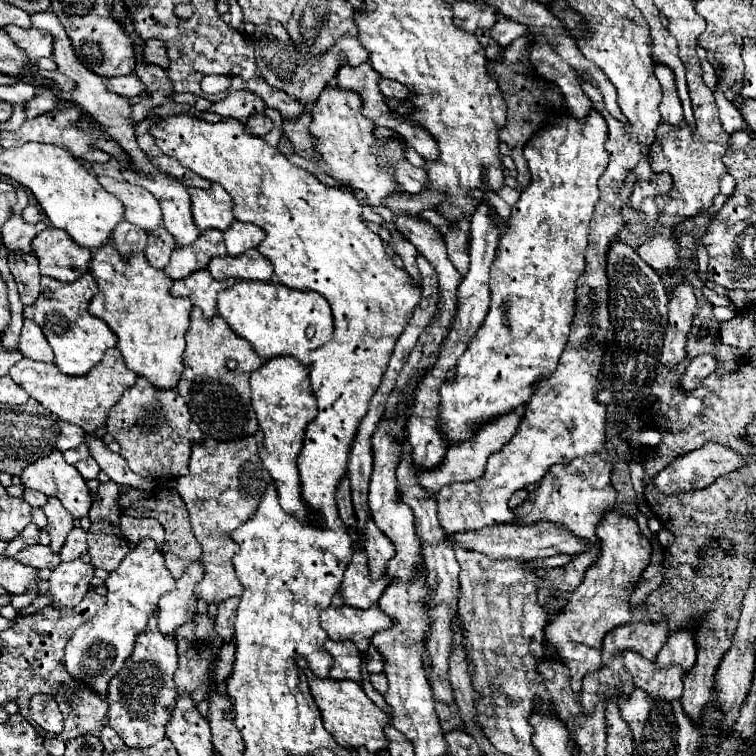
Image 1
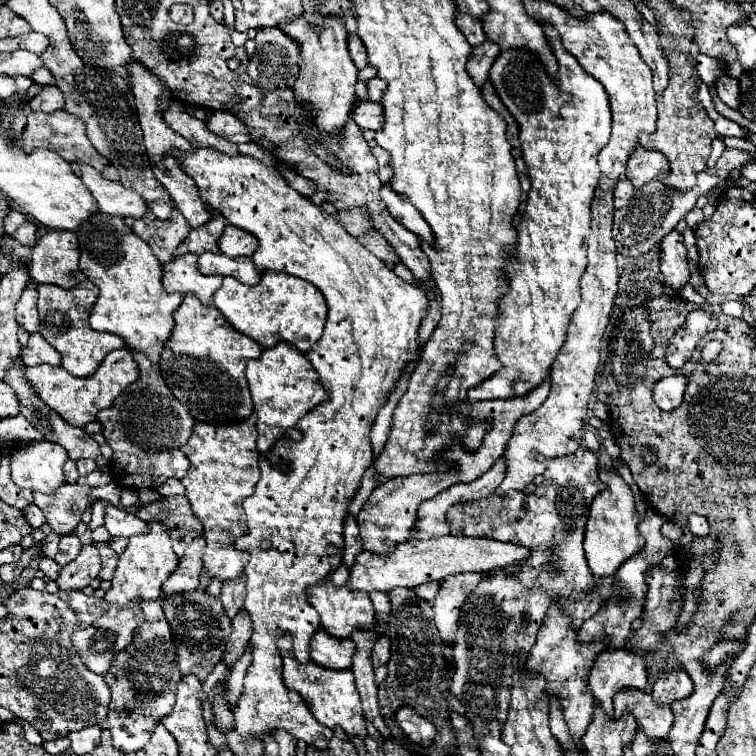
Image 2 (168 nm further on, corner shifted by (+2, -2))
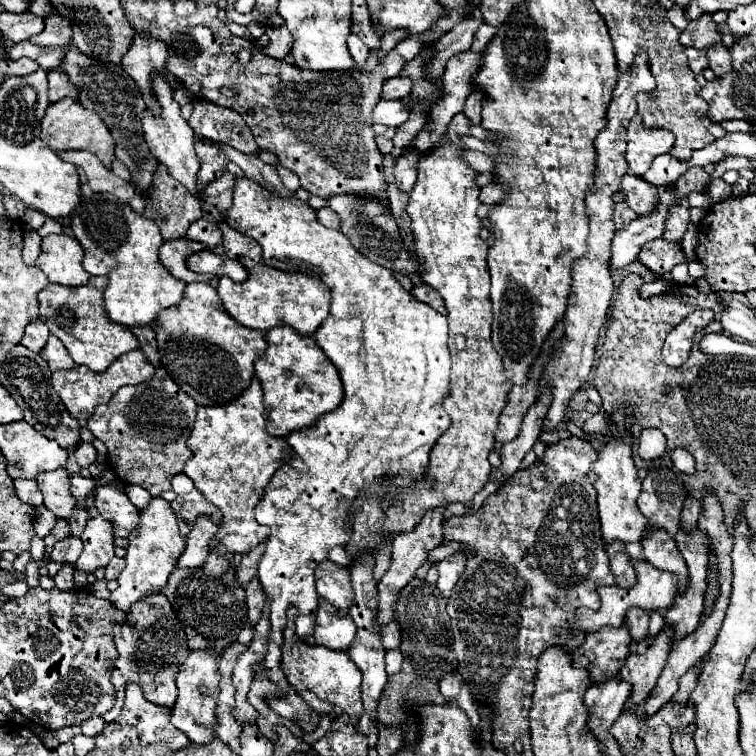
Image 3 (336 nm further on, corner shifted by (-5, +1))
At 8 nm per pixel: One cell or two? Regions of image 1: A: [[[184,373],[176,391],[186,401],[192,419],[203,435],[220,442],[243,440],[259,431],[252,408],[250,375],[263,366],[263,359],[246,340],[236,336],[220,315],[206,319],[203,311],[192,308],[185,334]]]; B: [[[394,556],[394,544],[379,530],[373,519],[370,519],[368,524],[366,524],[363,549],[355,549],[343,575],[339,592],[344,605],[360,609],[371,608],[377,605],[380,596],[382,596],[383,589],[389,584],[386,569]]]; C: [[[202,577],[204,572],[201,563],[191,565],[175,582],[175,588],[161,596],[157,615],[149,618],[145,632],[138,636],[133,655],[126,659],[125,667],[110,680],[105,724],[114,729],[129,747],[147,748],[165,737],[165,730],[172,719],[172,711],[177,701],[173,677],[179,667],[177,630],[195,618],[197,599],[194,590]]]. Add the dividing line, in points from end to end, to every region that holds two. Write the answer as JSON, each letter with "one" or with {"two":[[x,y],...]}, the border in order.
{"A":"one","B":{"two":[[364,549],[367,559],[368,576],[372,580],[377,580],[385,575]]},"C":{"two":[[157,615],[157,627],[163,634],[176,641]]}}

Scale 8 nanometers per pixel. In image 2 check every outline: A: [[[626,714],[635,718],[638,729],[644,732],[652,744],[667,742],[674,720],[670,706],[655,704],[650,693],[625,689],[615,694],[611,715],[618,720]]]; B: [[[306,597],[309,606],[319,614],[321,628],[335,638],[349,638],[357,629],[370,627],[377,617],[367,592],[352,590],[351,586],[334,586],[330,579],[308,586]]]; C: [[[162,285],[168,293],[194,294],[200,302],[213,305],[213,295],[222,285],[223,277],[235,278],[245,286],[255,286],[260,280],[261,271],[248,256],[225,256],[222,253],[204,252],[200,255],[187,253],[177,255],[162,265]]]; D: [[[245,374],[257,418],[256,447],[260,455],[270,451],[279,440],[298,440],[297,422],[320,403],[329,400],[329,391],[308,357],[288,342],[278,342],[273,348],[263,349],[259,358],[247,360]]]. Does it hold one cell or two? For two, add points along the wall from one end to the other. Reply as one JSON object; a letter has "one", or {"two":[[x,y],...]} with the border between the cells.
{"A":"one","B":"one","C":{"two":[[199,255],[196,260],[196,267],[202,273],[206,275],[216,274],[222,277]]},"D":"one"}

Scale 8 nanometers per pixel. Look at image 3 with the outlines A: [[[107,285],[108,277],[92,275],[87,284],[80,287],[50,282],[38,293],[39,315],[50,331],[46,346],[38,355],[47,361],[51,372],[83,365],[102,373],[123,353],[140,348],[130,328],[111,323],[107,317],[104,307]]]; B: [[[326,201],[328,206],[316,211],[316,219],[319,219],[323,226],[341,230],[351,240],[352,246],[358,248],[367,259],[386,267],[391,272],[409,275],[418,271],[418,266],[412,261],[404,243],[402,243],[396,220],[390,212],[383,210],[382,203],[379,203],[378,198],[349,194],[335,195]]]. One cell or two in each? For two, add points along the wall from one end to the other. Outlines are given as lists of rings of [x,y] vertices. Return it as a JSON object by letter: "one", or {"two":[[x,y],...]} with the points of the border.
{"A":{"two":[[50,334],[53,334],[62,343],[76,365]]},"B":{"two":[[328,207],[333,209],[338,215],[341,222],[340,229]]}}

